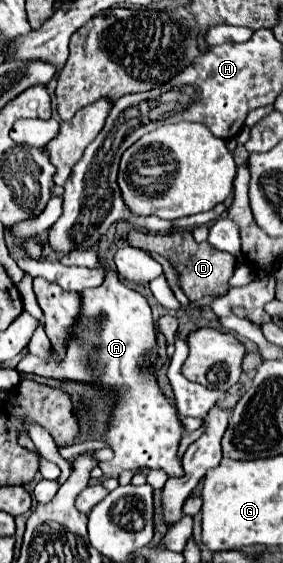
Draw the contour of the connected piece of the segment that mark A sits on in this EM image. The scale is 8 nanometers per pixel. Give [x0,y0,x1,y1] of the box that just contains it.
[16,271,184,477]

